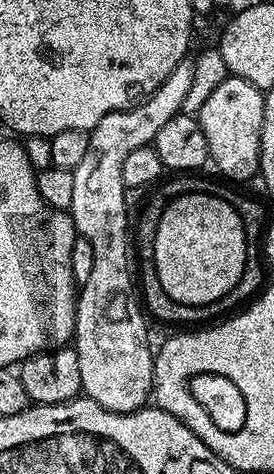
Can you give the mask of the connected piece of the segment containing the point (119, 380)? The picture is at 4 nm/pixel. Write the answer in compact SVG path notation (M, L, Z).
M189 58L181 60L179 66L175 66L175 70L171 70L171 74L151 95L144 97L144 99L134 104L131 108L124 108L123 110L112 112L103 117L89 132L89 145L87 146L87 154L83 157L83 162L79 162L79 166L72 171L73 177L75 178L75 186L73 187L71 206L67 211L69 215L73 217L73 226L77 229L77 235L87 238L87 242L91 242L91 251L95 254L95 263L93 263L91 275L88 276L85 284L80 285L77 294L77 317L75 318L75 326L73 327L73 340L75 341L77 357L79 358L79 378L81 379L82 393L88 396L90 400L99 402L99 406L103 406L112 412L133 412L136 408L146 407L153 390L153 357L155 355L154 349L152 347L149 349L149 332L145 329L147 316L143 311L142 305L139 303L138 293L135 291L135 268L134 265L133 268L129 265L129 256L131 260L131 209L124 205L123 200L125 190L125 183L121 181L123 178L123 162L126 160L127 154L131 154L131 150L152 145L153 139L159 134L159 130L163 130L163 126L167 126L167 122L171 122L171 118L179 115L183 101L187 98L188 88L191 86L192 73L193 60Z

